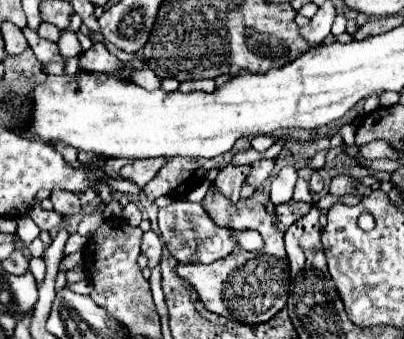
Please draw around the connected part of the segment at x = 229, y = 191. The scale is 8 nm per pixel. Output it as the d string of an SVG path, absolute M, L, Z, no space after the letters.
M227 164L227 166L219 172L219 176L215 178L213 188L215 188L219 194L223 194L225 198L229 198L231 202L237 202L247 172L249 172L249 166L231 166L231 164Z

